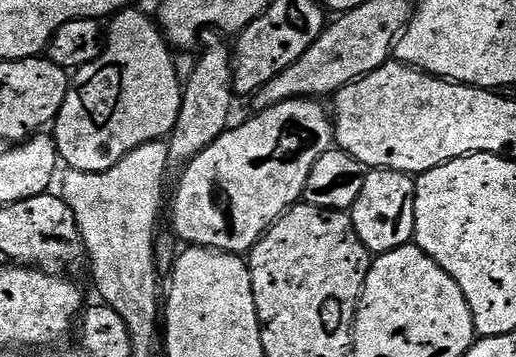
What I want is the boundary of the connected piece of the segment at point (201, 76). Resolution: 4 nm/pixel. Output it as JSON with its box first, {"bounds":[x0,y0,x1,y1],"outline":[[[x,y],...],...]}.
{"bounds":[167,44,232,166],"outline":[[[212,44],[204,53],[199,53],[194,72],[183,81],[184,97],[178,122],[171,136],[167,137],[168,158],[173,165],[187,166],[202,150],[214,143],[229,127],[232,116],[232,54],[229,45]]]}

